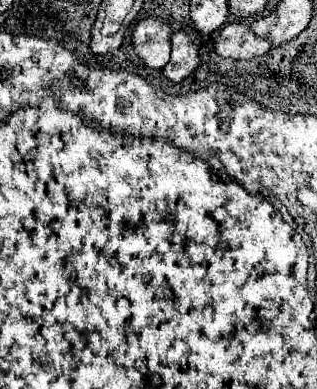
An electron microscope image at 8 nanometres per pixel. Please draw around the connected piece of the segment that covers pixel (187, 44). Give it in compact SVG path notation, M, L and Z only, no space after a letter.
M184 30L174 32L172 36L172 56L170 62L164 66L164 76L172 82L182 82L186 76L190 76L200 64L200 52L198 46L188 38Z

